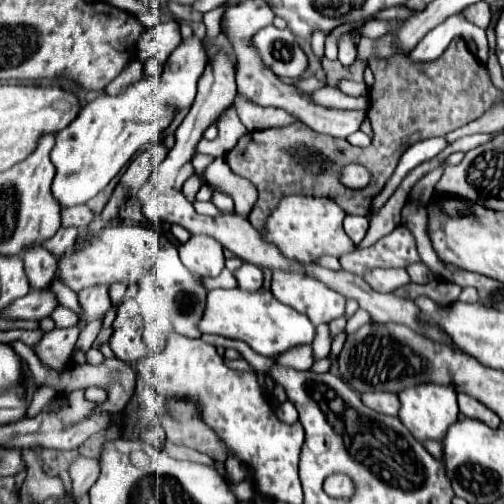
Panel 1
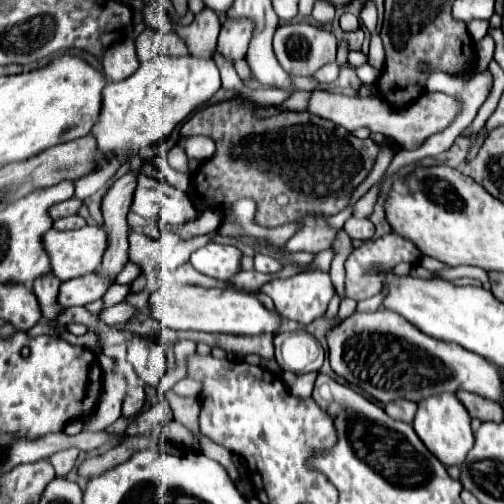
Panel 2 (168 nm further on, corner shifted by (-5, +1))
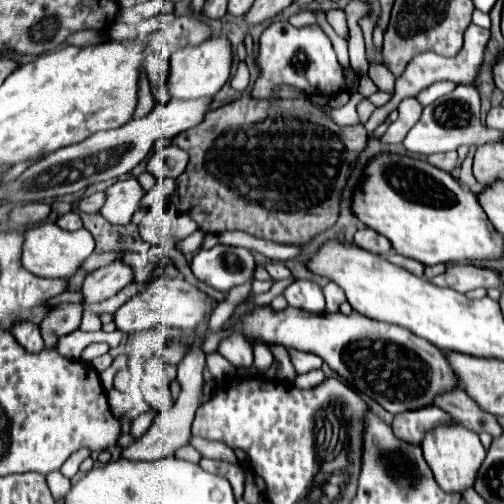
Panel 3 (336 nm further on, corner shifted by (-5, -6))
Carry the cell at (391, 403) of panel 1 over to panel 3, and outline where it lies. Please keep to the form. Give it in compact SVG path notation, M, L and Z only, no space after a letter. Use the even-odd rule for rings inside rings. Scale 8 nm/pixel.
M427 406L427 408L419 408L419 410L411 410L411 412L401 412L395 414L393 418L393 432L397 438L411 442L411 444L421 444L423 434L427 430L431 430L435 424L439 424L441 420L449 420L451 416L447 416L447 412L443 412L437 406Z

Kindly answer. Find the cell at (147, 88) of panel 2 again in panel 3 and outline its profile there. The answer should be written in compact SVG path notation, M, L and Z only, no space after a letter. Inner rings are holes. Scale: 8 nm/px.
M209 38L199 46L181 48L171 54L171 68L167 80L167 92L171 100L197 100L213 98L229 78L231 70L231 46L227 38Z

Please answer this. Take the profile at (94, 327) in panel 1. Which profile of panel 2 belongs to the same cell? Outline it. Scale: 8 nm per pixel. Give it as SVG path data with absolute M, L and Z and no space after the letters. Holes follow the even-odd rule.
M114 283L106 291L105 295L102 297L103 309L112 307L120 302L122 302L130 292L130 284L122 285Z

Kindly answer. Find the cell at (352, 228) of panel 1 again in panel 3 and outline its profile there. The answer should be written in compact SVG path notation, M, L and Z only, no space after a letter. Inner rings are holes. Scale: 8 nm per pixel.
M371 228L359 230L355 234L355 244L367 252L373 252L373 254L387 254L391 250L391 242Z

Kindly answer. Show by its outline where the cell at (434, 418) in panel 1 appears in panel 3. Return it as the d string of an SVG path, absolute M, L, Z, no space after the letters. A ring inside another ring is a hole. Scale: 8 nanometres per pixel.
M455 420L439 422L433 430L429 430L425 434L425 438L421 440L421 448L423 448L423 456L425 456L427 464L431 466L433 474L435 474L437 484L447 492L461 492L461 490L473 486L477 470L485 458L485 448L479 440L479 436Z

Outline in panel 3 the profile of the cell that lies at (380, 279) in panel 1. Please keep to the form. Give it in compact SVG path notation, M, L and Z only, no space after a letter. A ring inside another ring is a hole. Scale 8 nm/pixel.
M449 264L445 274L431 278L431 284L453 288L463 294L473 288L501 288L503 286L497 272L493 270L485 270L479 266L457 266L457 264Z

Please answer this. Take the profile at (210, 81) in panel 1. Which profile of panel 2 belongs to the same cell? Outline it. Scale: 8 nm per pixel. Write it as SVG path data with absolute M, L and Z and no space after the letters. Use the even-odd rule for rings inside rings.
M227 17L225 23L221 25L221 35L219 35L219 45L217 49L231 61L243 59L247 53L247 45L253 37L255 23L247 17Z

